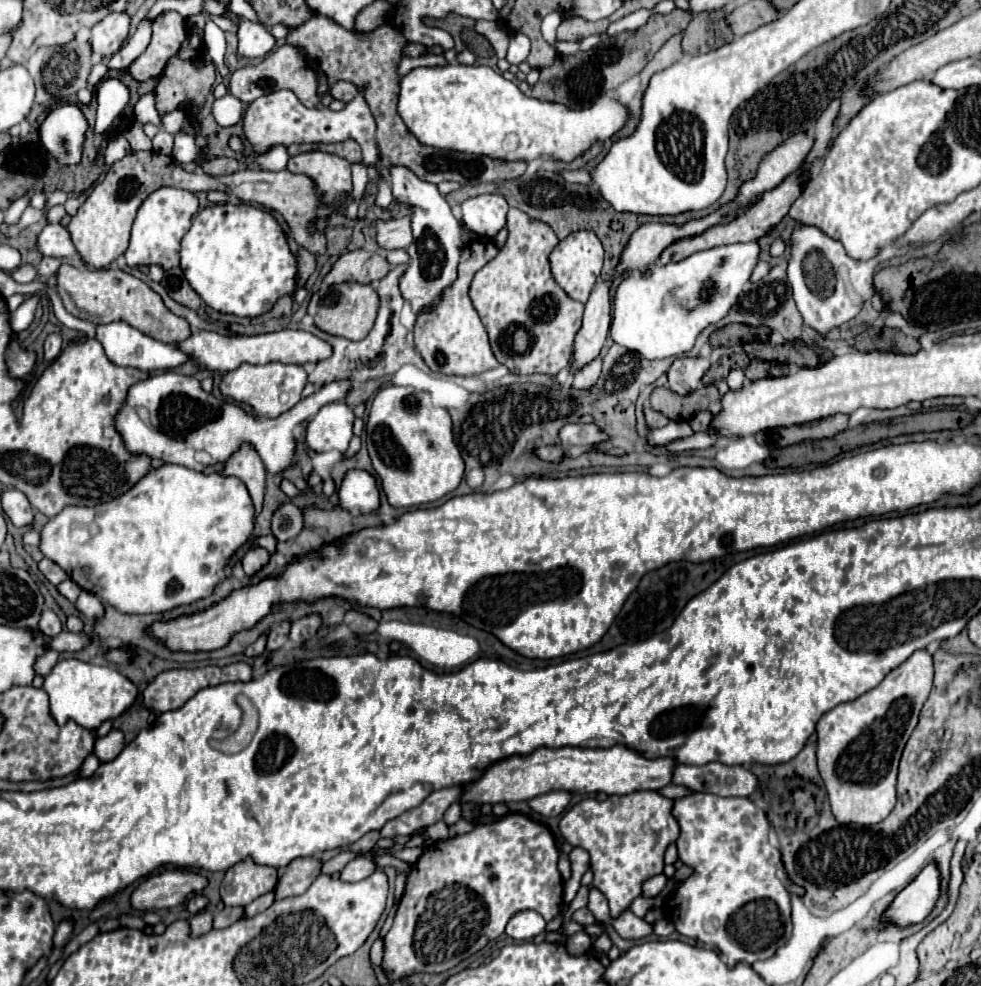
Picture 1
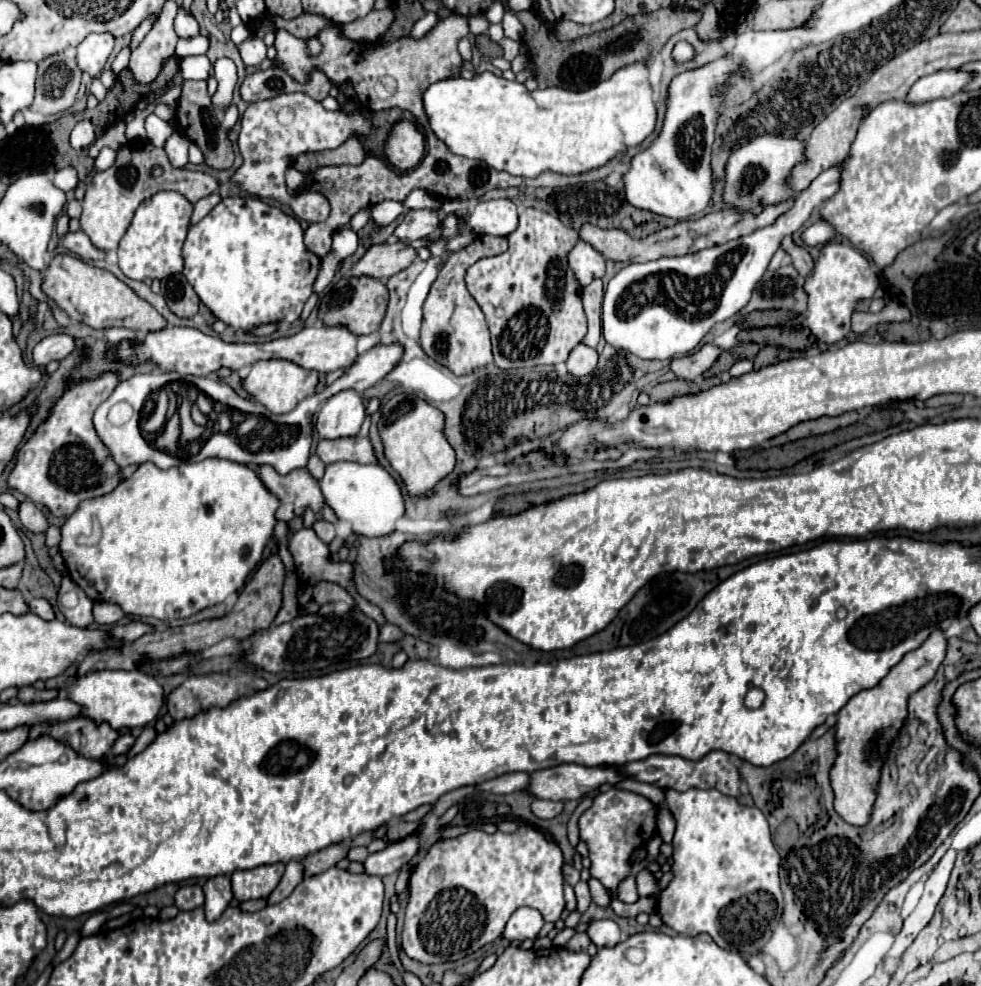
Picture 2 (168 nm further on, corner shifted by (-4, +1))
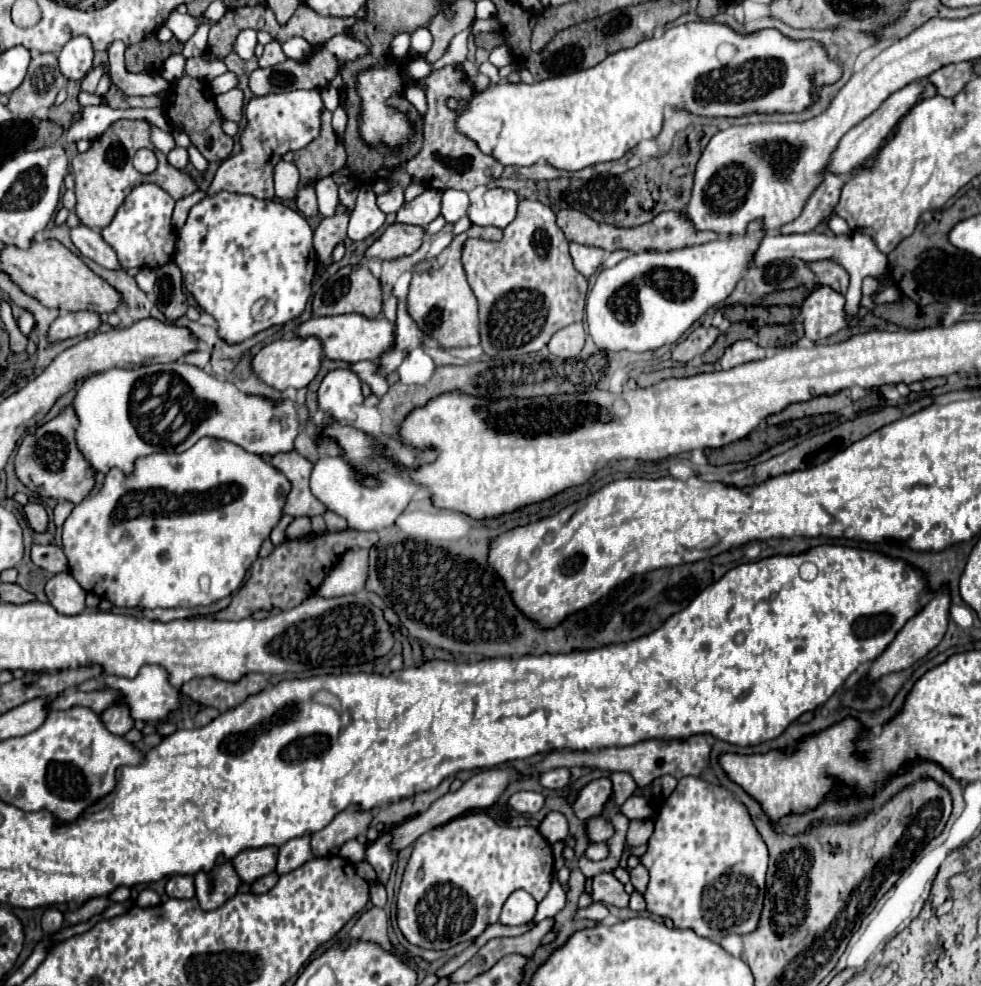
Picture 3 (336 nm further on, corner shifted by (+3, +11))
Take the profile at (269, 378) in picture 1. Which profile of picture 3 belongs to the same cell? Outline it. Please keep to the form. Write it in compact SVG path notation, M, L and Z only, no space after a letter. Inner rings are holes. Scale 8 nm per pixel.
M290 337L290 339L278 339L266 347L260 349L260 353L254 357L252 367L254 373L272 389L284 391L284 389L302 389L306 387L318 373L322 361L322 343L318 337Z

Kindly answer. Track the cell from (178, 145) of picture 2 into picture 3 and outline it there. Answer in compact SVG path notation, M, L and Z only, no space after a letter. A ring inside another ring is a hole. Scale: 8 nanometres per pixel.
M174 147L170 153L168 153L168 161L172 167L176 169L186 169L186 165L190 163L190 157L188 157L188 151L182 149L182 147Z

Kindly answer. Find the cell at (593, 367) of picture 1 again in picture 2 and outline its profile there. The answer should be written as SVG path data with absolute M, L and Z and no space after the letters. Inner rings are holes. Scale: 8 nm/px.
M579 343L573 351L571 351L571 357L567 359L567 369L571 375L575 377L583 377L583 375L589 375L597 369L597 361L599 361L599 355L595 349Z

